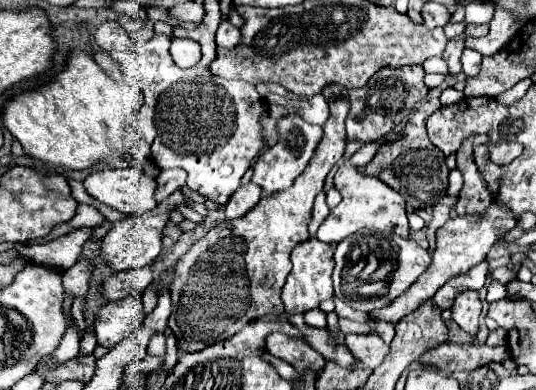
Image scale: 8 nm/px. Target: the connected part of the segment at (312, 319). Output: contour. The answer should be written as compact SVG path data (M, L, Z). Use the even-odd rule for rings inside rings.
M315 308L311 312L305 312L305 324L313 326L313 328L325 328L325 324L327 324L325 314L319 308Z

